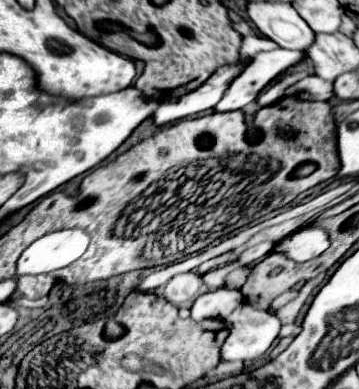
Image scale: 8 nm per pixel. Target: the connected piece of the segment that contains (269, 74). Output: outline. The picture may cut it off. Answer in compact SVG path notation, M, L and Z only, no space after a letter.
M267 51L259 53L245 71L233 81L233 87L225 93L225 99L217 103L215 111L235 111L243 109L247 103L255 101L259 93L291 65L301 61L301 51Z

